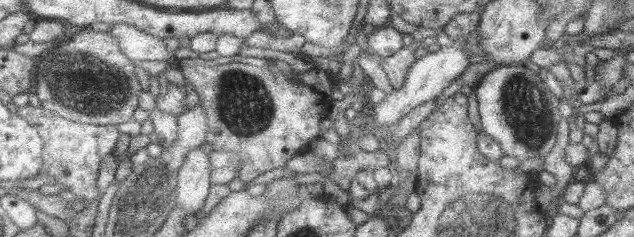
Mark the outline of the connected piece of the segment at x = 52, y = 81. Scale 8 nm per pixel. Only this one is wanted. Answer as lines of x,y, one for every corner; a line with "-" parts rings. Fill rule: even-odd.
82,28
80,34
69,34
58,44
46,48
36,63
36,94
41,106
60,117
94,125
119,125
133,120
134,112
140,106
138,100
143,86
136,71
138,62
134,62
122,50
118,38
109,31
95,32
90,28

